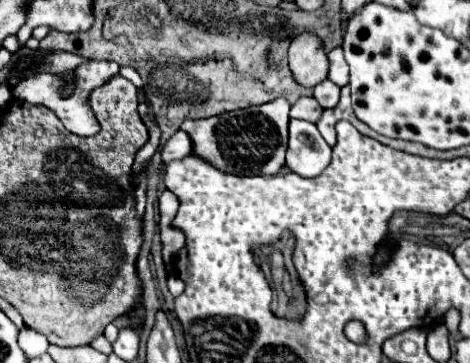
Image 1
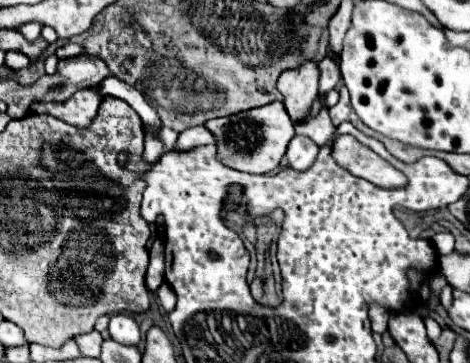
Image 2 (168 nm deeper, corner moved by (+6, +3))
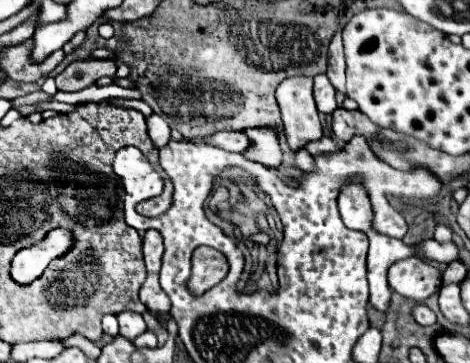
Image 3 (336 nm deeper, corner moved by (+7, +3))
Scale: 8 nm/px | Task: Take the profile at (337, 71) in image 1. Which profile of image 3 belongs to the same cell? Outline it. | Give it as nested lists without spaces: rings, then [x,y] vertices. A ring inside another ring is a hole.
[[[318,74],[314,78],[314,100],[316,100],[316,106],[320,112],[324,114],[330,114],[336,110],[336,90],[332,88],[330,80],[326,74]]]

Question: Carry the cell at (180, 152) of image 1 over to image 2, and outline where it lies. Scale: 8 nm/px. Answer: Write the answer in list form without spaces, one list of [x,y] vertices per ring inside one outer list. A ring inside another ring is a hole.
[[[195,126],[195,128],[187,128],[185,132],[179,134],[175,148],[177,150],[191,150],[191,148],[197,148],[203,144],[215,144],[215,136],[205,126]]]

